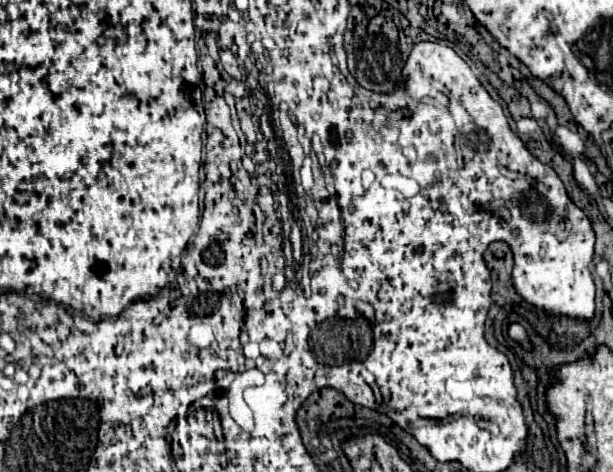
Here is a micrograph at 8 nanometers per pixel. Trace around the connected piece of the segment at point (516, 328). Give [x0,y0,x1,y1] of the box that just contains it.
[509,324,531,348]

